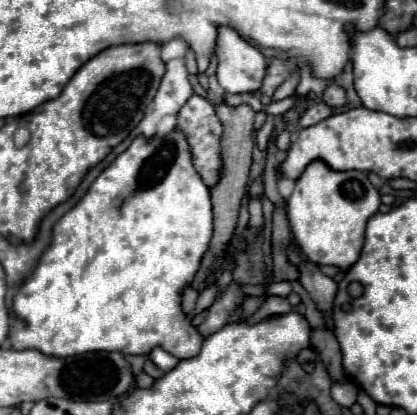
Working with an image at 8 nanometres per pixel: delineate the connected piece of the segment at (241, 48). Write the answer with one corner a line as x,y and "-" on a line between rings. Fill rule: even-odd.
219,27
215,55
219,61
217,81
227,93
257,93
261,89
267,59
245,43
233,27

